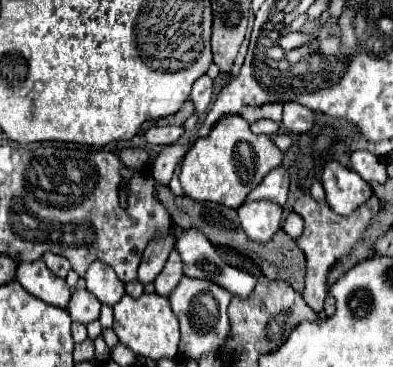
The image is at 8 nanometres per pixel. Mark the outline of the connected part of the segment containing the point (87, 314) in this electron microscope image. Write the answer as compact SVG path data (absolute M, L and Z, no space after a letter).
M76 290L72 294L68 314L72 316L72 320L76 320L80 324L90 324L100 318L100 306L102 304L88 290Z

